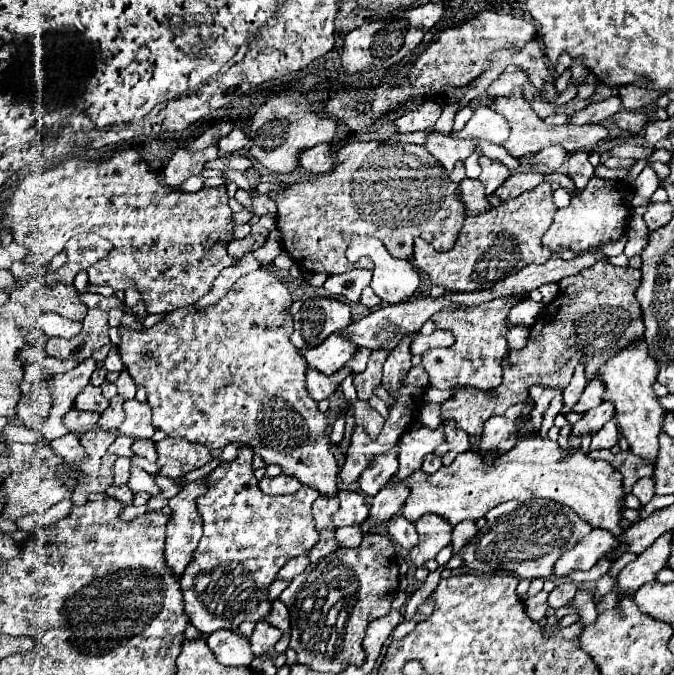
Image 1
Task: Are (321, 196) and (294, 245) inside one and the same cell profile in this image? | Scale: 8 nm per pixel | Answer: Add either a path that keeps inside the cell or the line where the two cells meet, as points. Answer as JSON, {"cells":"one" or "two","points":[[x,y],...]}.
{"cells":"one","points":[[311,207],[309,224],[303,235]]}

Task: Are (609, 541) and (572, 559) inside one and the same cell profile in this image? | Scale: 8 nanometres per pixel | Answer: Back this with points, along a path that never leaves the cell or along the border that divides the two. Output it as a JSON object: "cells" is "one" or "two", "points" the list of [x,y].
{"cells":"one","points":[[596,550],[572,558]]}

